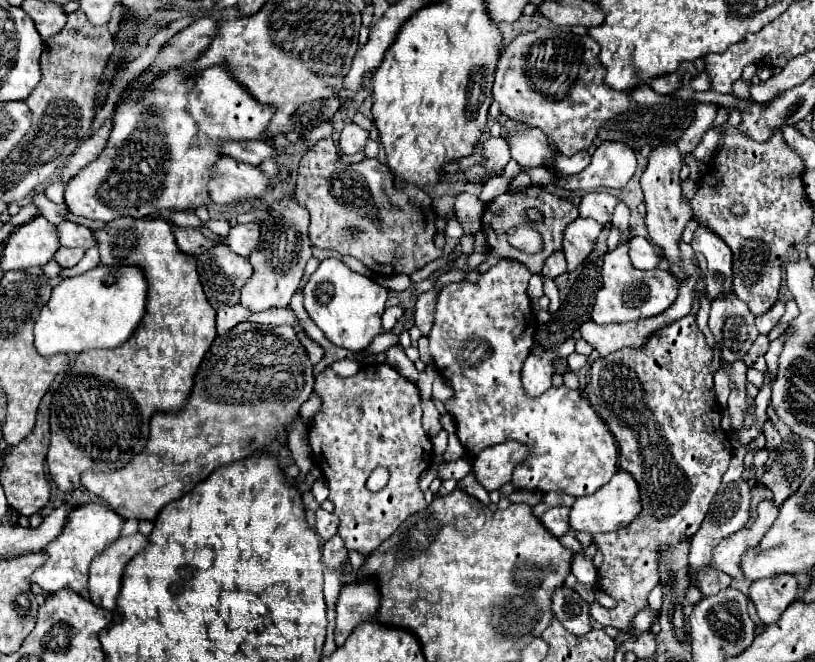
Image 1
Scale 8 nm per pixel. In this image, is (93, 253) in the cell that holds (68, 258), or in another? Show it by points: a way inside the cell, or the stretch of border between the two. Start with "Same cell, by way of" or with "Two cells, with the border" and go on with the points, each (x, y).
Two cells, with the border (63, 269), (70, 269), (76, 266), (84, 257), (85, 250)

